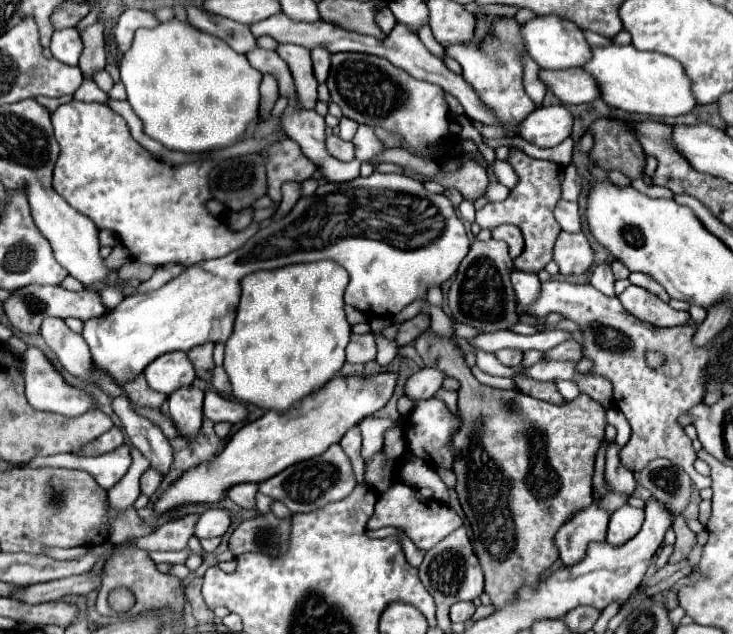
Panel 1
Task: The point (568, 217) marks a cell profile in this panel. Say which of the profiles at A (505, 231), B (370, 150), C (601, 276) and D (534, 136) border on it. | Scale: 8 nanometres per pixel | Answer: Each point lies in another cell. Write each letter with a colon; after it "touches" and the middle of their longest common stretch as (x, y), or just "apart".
A: apart
B: apart
C: apart
D: apart

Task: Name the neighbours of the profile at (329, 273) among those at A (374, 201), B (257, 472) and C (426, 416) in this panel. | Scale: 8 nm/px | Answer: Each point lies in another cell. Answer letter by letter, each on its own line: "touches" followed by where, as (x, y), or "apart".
A: touches (283, 267)
B: touches (303, 399)
C: apart

